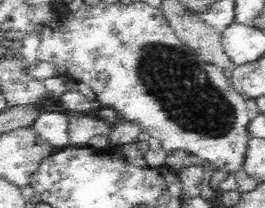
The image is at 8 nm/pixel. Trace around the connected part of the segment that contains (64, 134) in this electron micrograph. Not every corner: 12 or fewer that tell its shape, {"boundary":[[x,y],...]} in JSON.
{"boundary":[[46,111],[33,128],[51,149],[70,144],[66,112]]}

